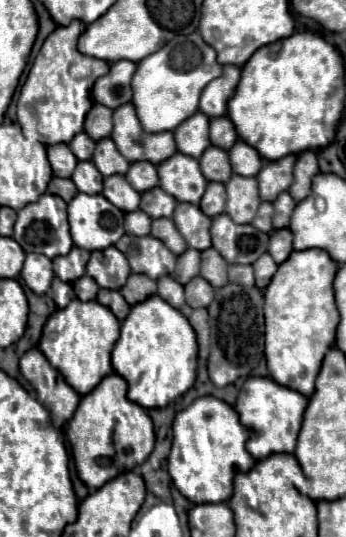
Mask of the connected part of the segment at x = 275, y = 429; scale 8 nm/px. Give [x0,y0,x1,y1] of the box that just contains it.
[235,377,307,459]

